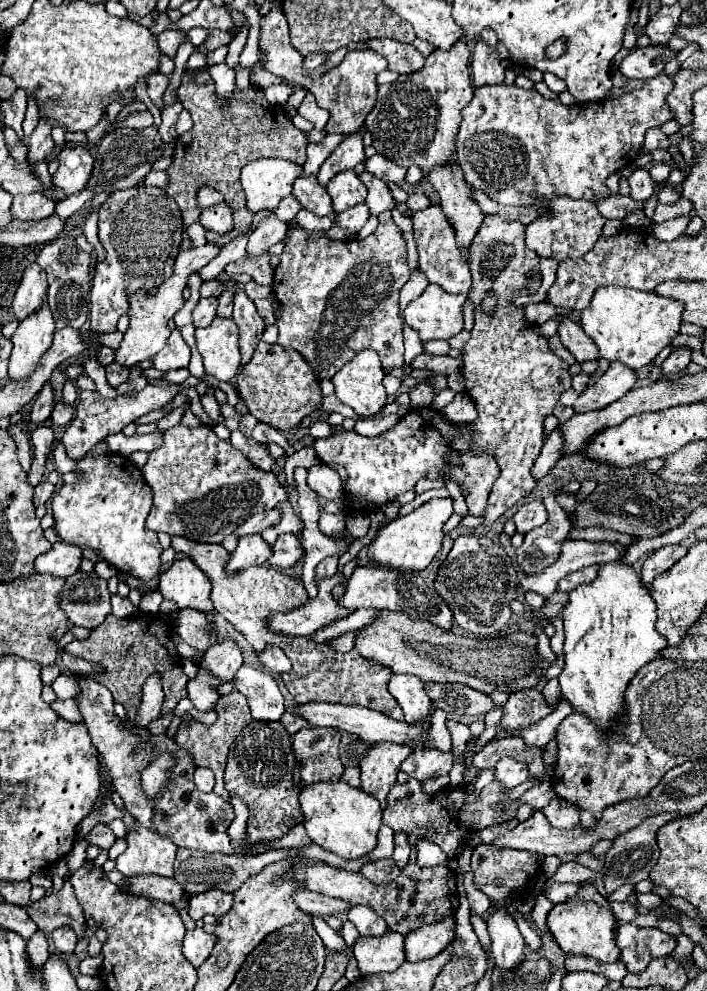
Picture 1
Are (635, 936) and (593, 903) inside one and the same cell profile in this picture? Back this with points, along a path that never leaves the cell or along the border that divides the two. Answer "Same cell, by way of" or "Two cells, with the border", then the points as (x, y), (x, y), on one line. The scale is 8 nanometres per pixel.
Two cells, with the border (619, 924), (619, 927), (617, 928), (616, 937), (616, 943), (618, 944), (618, 947), (621, 951), (619, 960)

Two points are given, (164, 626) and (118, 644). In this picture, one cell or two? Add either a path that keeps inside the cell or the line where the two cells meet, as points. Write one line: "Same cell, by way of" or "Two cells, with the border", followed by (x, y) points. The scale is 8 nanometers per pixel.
Same cell, by way of (125, 631)

